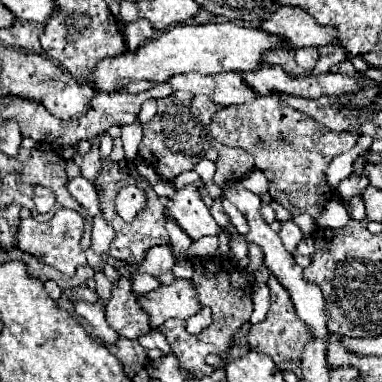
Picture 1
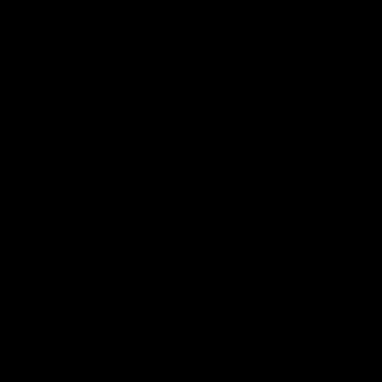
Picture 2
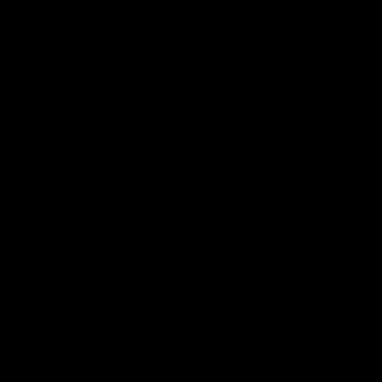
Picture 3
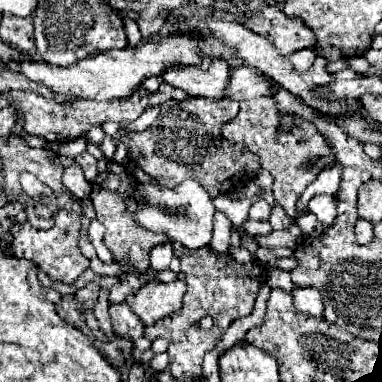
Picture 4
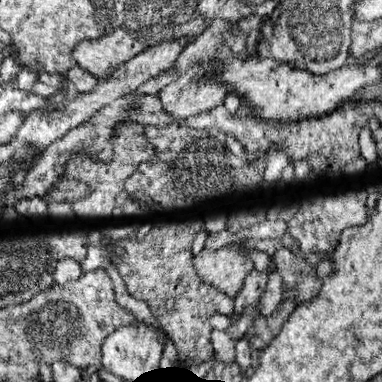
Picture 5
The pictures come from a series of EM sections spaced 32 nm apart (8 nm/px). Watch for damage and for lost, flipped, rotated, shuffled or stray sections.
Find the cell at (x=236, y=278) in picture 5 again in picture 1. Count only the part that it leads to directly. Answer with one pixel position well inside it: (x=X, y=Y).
(x=177, y=300)

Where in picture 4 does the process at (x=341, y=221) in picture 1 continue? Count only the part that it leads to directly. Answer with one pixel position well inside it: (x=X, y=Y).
(x=323, y=206)

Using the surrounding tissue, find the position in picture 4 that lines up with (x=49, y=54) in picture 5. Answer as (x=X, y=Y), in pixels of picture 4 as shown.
(x=334, y=43)

